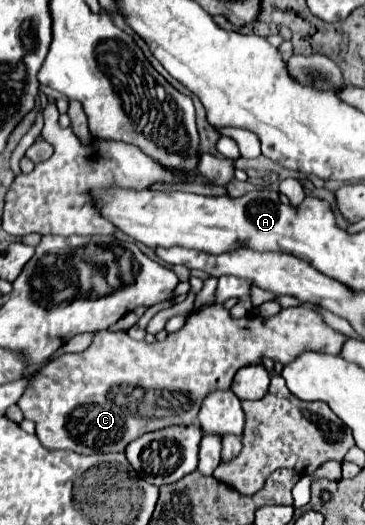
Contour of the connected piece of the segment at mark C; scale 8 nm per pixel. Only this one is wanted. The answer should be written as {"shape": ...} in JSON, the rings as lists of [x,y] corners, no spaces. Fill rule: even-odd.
{"shape":[[[211,304],[191,312],[185,326],[167,334],[163,342],[137,342],[131,340],[127,332],[97,332],[87,350],[51,358],[37,376],[33,376],[17,404],[23,410],[23,416],[35,422],[35,434],[47,450],[73,450],[87,456],[123,452],[129,442],[145,432],[161,430],[173,424],[193,424],[205,396],[215,390],[229,390],[239,368],[261,364],[263,358],[271,358],[273,362],[287,366],[303,352],[339,354],[341,340],[345,340],[345,336],[327,326],[323,318],[309,308],[283,308],[271,318],[263,318],[259,314],[231,318],[231,312],[223,304]]]}

